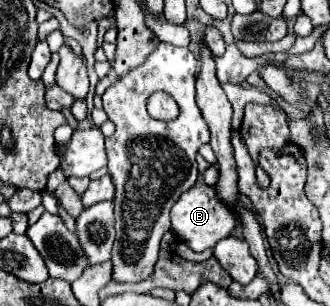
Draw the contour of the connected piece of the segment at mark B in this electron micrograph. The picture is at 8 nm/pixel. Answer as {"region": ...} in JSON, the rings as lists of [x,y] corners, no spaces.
{"region":[[[196,181],[194,187],[176,201],[170,215],[172,215],[172,233],[178,237],[178,241],[186,243],[192,251],[212,249],[220,239],[228,237],[238,223],[236,213],[216,197],[214,187],[208,187],[202,181]]]}

